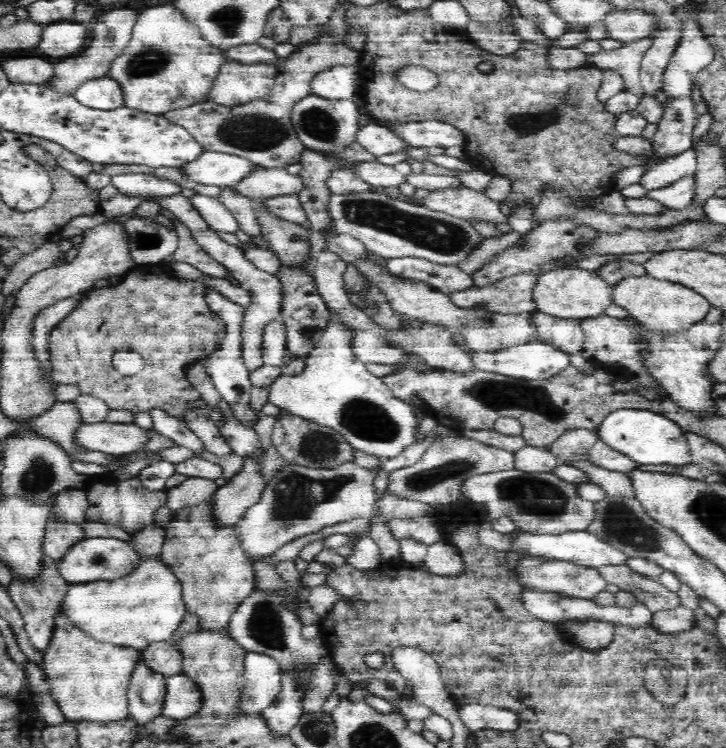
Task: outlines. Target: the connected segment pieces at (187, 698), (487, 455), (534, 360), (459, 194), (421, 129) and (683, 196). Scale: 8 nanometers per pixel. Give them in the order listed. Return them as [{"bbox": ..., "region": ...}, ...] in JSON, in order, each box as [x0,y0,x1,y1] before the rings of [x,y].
[{"bbox":[164,671,206,720],"region":[[[183,671],[168,677],[167,682],[168,694],[164,716],[184,720],[204,710],[206,695],[202,693],[200,683],[190,679]]]},{"bbox":[387,438,515,507],"region":[[[460,438],[456,442],[446,442],[442,446],[434,444],[415,464],[391,471],[387,477],[387,492],[396,498],[418,500],[433,507],[446,506],[458,500],[459,487],[464,476],[502,472],[514,468],[515,453]]]},{"bbox":[464,339,570,379],"region":[[[533,339],[522,345],[512,347],[502,347],[499,350],[478,350],[464,346],[464,351],[470,357],[473,368],[485,370],[493,373],[500,373],[508,377],[522,377],[528,379],[548,378],[548,376],[558,374],[562,368],[570,364],[570,353],[559,350],[558,348]]]},{"bbox":[394,183,507,222],"region":[[[461,183],[452,184],[440,190],[430,190],[426,198],[416,198],[414,195],[405,196],[399,191],[398,197],[394,200],[414,203],[466,221],[490,219],[494,222],[507,222],[506,212],[500,202],[492,201],[482,191],[468,188]]]},{"bbox":[392,119,466,147],"region":[[[436,119],[396,125],[392,129],[416,147],[446,147],[466,143],[465,133],[462,130]]]},{"bbox":[647,172,695,209],"region":[[[692,172],[692,174],[686,174],[686,176],[678,178],[678,180],[672,182],[672,184],[664,186],[664,188],[649,190],[647,196],[658,200],[661,205],[666,205],[670,207],[670,209],[680,209],[692,202],[694,192],[695,173]]]}]

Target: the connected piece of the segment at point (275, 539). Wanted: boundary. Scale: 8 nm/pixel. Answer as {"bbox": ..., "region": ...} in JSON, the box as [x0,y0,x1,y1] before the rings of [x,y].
{"bbox":[237,459,383,557],"region":[[[355,459],[332,467],[310,467],[287,462],[275,471],[268,488],[262,493],[261,501],[251,506],[237,524],[245,549],[252,557],[268,556],[286,542],[325,526],[352,518],[374,520],[379,498],[374,489],[374,480],[380,472],[383,471],[379,462],[374,466],[362,466]]]}

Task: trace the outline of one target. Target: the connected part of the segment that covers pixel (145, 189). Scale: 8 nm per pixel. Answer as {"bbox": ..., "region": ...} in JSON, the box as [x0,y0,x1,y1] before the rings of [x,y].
{"bbox":[111,172,184,194],"region":[[[128,172],[114,174],[111,183],[124,194],[178,194],[184,188],[181,184],[158,176],[153,172]]]}

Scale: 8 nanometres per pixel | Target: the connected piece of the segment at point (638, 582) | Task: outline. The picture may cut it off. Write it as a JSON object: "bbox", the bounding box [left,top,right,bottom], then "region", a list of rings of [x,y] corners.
{"bbox":[605,564,681,613],"region":[[[627,564],[606,570],[605,578],[617,583],[620,589],[634,594],[654,613],[660,610],[670,610],[681,604],[677,592],[662,584],[659,579],[632,572]]]}

